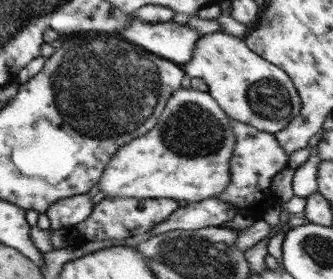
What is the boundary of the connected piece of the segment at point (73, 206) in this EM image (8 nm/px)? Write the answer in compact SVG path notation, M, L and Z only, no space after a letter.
M85 193L49 204L45 210L49 220L49 229L52 231L63 227L68 228L70 225L82 222L92 210L93 204L90 200L90 196Z

